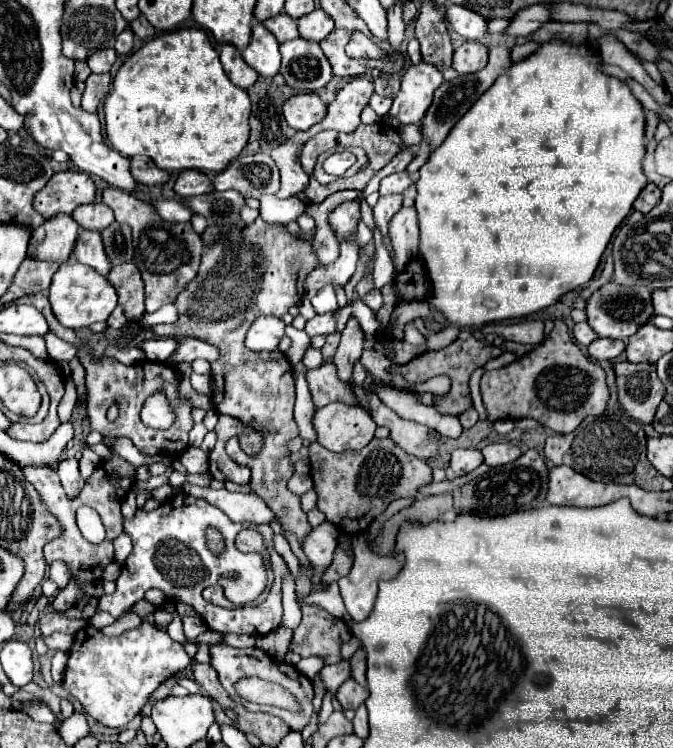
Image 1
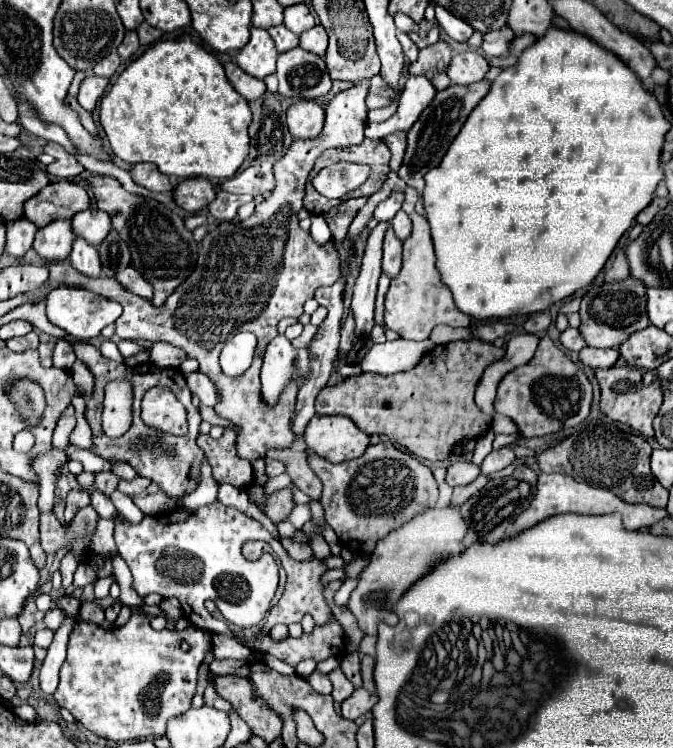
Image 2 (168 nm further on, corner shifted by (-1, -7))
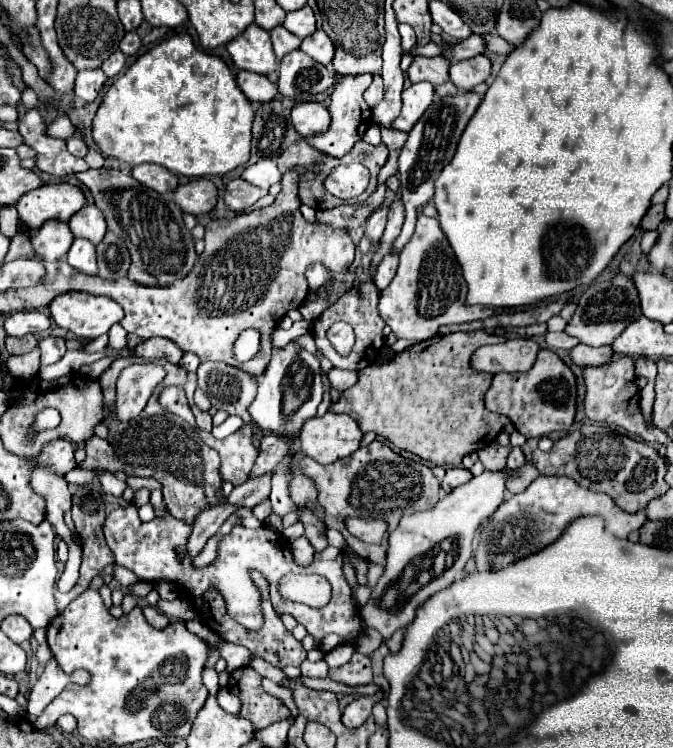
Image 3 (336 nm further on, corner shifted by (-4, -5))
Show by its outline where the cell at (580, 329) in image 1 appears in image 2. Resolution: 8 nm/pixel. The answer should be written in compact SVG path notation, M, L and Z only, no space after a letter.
M567 327L561 335L559 335L559 341L561 341L561 345L565 347L565 349L569 349L569 351L581 351L587 343L585 343L585 339L581 337L581 333L577 331L577 329L573 329L573 327Z

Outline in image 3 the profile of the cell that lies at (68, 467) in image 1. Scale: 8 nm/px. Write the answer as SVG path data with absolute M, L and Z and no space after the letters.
M84 485L76 491L76 495L72 497L72 519L74 519L74 525L76 525L76 531L80 533L82 537L82 565L80 565L80 579L78 583L68 591L68 593L56 593L56 607L58 607L58 613L62 613L70 601L74 601L82 591L88 589L90 581L94 575L98 575L106 565L112 565L114 563L114 555L110 551L110 547L106 545L106 539L102 535L102 529L100 525L104 523L106 519L106 513L102 513L102 497L100 493L90 487L90 485Z

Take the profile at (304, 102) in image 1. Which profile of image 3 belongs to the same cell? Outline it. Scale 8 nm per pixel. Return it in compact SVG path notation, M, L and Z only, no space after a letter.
M304 101L292 109L292 125L302 135L320 135L330 127L330 111L326 105L316 101Z

